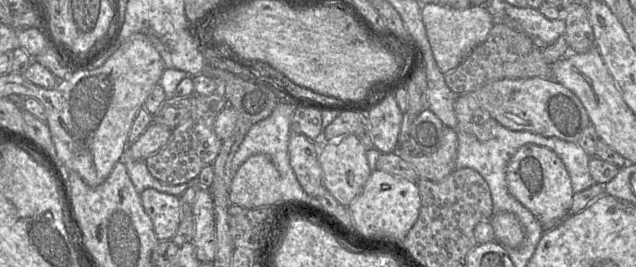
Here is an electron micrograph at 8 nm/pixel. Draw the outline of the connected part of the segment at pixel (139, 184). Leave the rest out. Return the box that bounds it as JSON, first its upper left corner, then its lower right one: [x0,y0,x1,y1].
[119,148,204,196]

